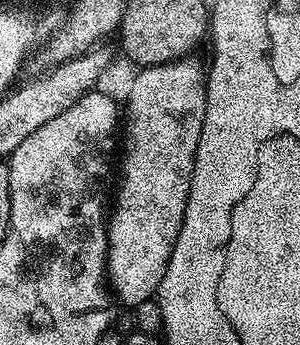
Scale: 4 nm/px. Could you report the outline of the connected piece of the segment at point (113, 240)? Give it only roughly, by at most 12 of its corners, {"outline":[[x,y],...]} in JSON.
{"outline":[[142,68],[107,224],[118,302],[156,298],[205,121],[204,68]]}

